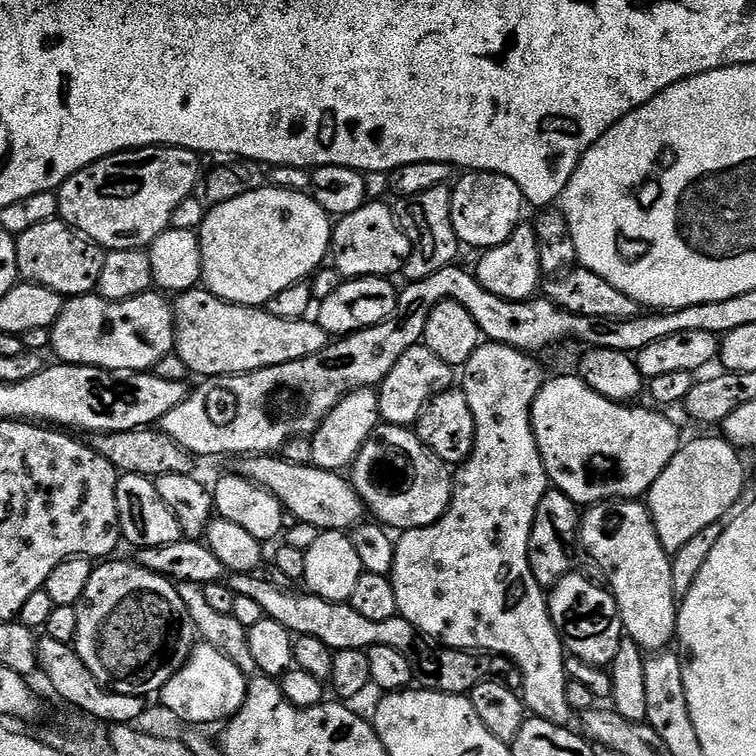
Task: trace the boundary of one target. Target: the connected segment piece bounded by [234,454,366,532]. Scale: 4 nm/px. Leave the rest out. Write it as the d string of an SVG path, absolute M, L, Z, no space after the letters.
M265 454L262 456L246 456L235 461L235 475L243 476L246 480L252 480L258 486L262 486L278 502L286 512L297 516L299 523L309 524L326 532L344 532L351 530L361 523L366 516L366 505L347 479L343 480L340 472L327 472L321 468L314 468L311 464L291 464L279 455Z

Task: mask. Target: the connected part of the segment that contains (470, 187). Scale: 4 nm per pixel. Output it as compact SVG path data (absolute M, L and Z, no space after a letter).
M469 171L460 181L455 181L452 193L452 225L454 234L461 245L479 250L497 248L509 240L514 230L520 227L526 201L522 190L510 178L499 176L496 172Z

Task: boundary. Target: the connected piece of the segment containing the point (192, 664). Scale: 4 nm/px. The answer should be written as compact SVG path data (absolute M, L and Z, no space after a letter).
M203 642L197 643L188 660L170 682L160 689L158 699L164 703L164 708L172 716L185 720L188 724L216 724L231 720L246 702L248 697L249 677L226 654L214 650L214 646Z

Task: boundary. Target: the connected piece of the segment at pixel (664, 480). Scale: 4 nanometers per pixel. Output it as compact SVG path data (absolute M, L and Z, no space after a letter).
M716 436L692 440L689 444L688 441L681 443L666 470L658 474L646 493L648 513L652 516L662 546L669 554L682 550L682 546L686 546L686 542L690 542L698 530L720 524L741 503L740 495L744 492L741 453L727 440Z

